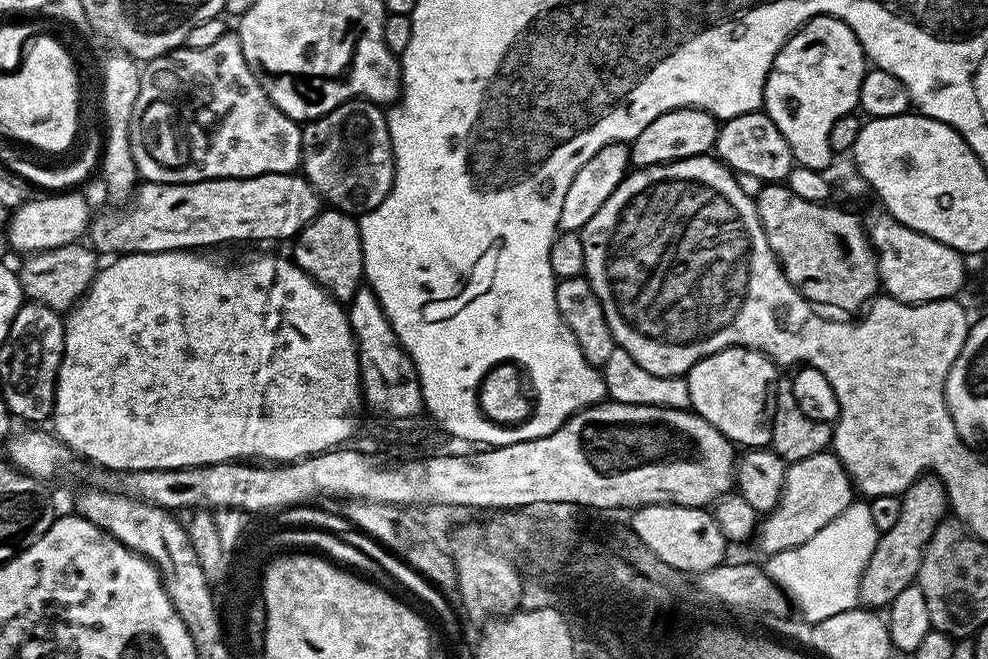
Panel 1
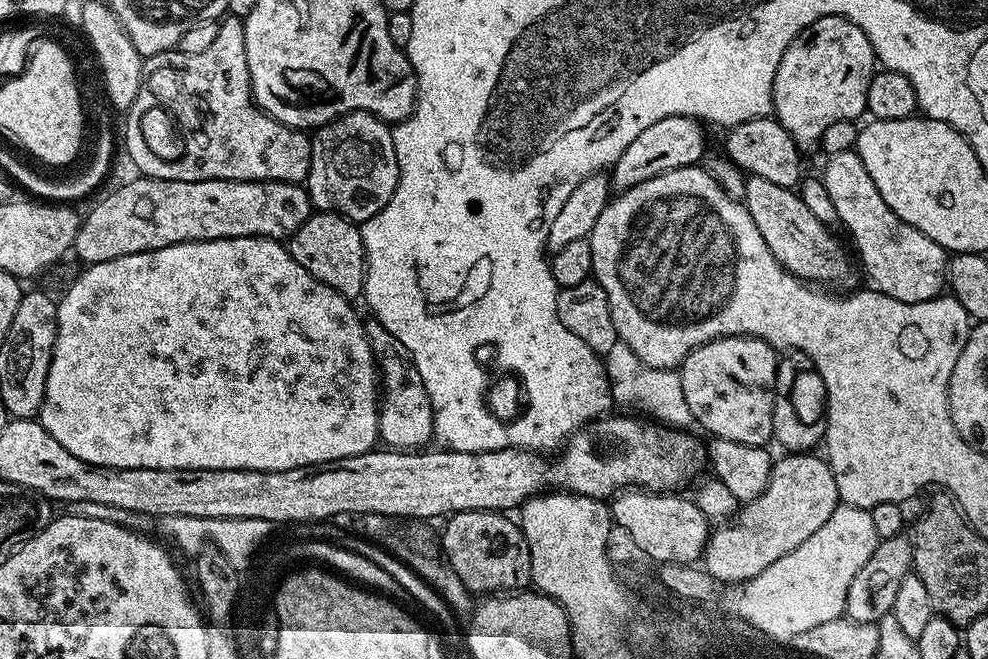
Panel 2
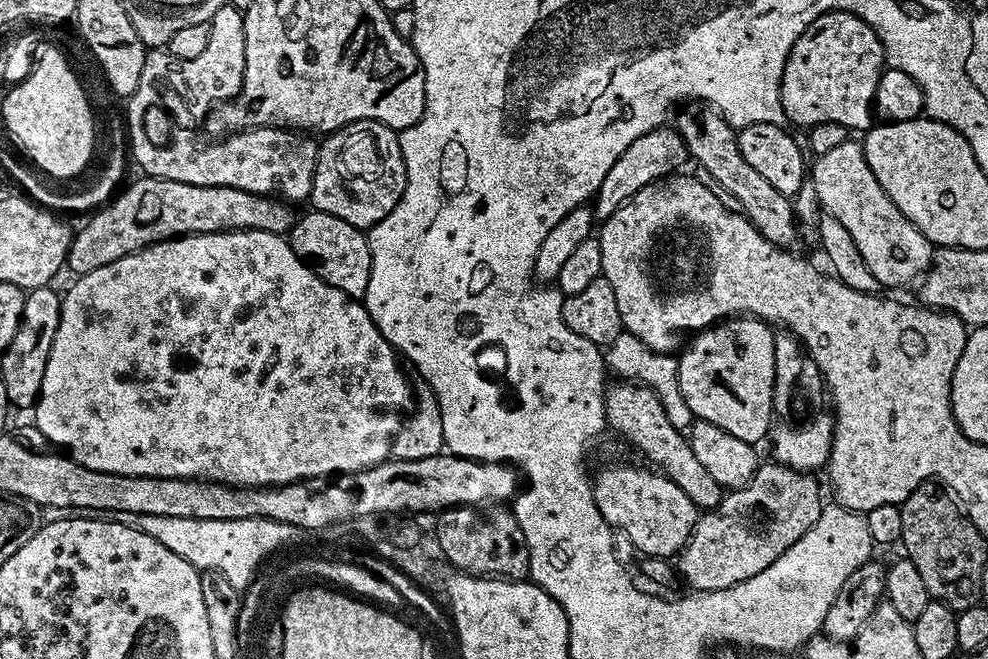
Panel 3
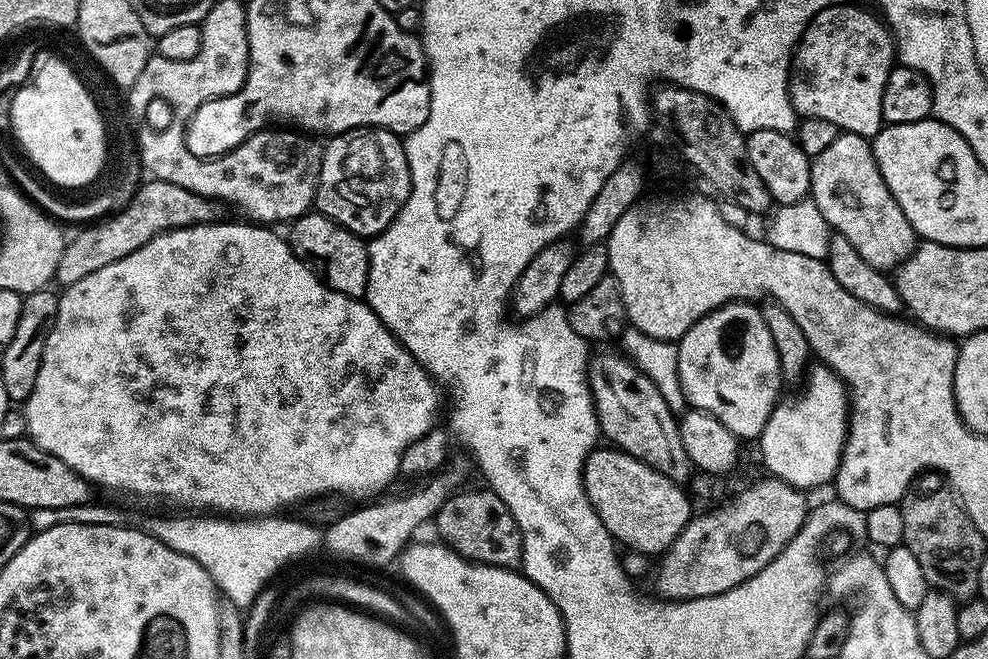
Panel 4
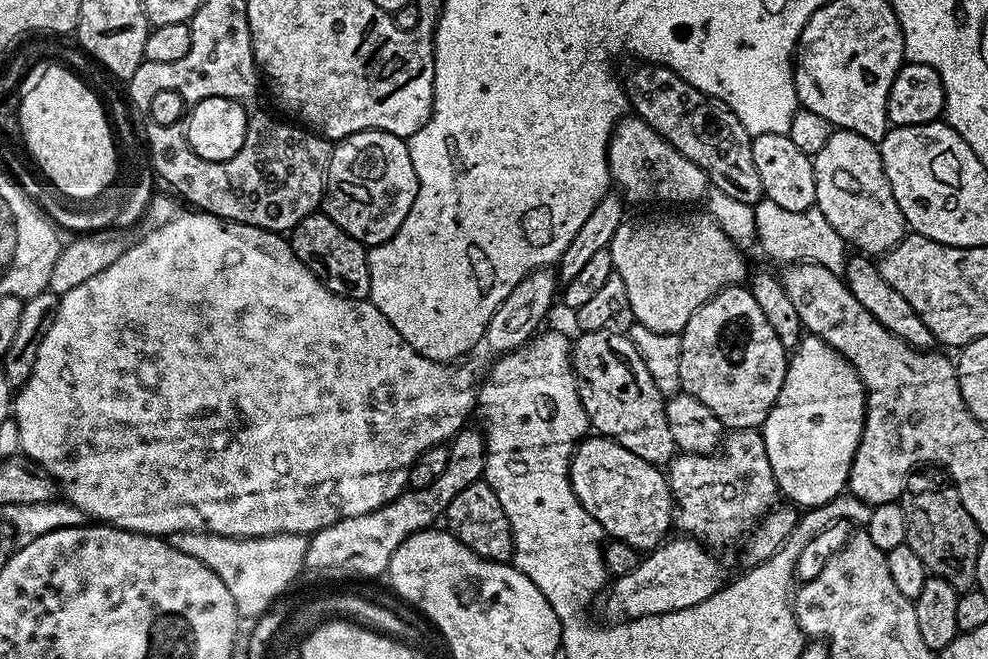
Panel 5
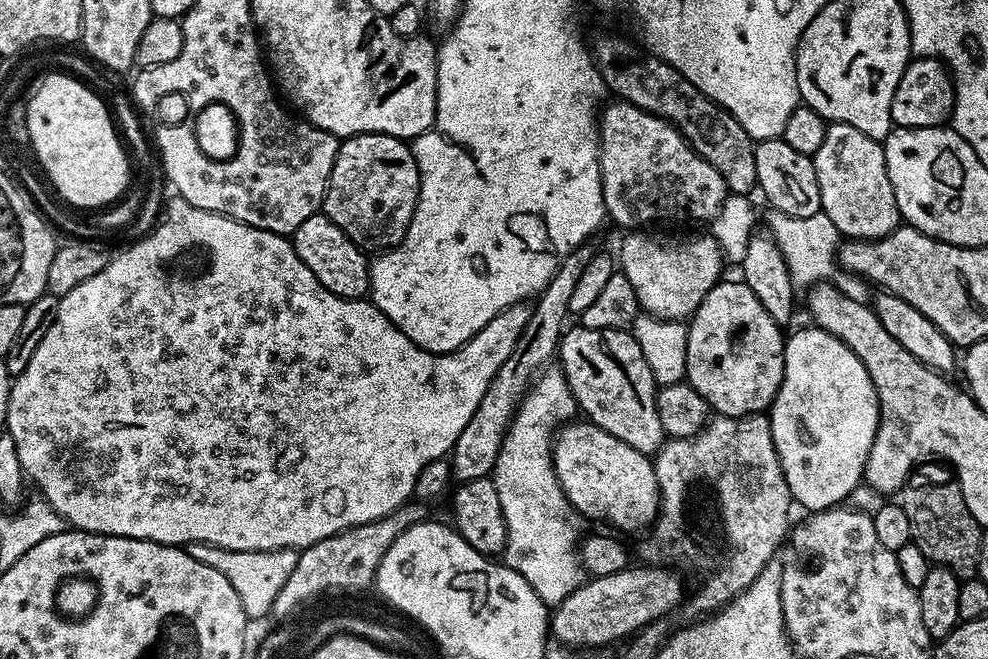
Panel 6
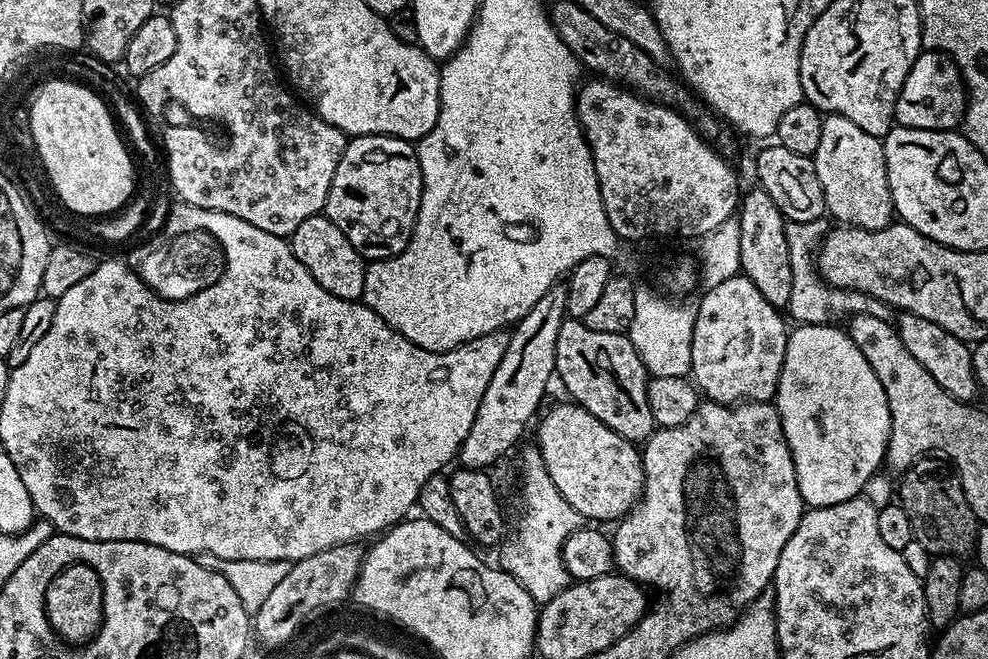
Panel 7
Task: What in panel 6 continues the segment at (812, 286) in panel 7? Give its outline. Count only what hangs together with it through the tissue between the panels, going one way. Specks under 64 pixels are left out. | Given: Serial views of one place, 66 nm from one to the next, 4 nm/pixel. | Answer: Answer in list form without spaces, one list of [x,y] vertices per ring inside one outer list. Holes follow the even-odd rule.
[[[771,209],[769,213],[766,218],[767,233],[774,238],[775,244],[781,250],[783,260],[790,270],[791,284],[798,292],[807,291],[816,283],[833,282],[846,298],[854,298],[854,302],[863,304],[869,303],[869,285],[860,277],[844,271],[839,265],[838,255],[842,237],[824,211],[815,212],[807,218],[794,218],[793,215],[782,214],[776,209]]]

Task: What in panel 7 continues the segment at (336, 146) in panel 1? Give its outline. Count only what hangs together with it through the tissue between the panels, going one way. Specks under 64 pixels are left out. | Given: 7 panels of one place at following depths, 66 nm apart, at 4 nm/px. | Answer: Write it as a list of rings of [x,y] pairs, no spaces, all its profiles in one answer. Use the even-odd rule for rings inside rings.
[[[353,136],[344,147],[323,215],[328,217],[365,261],[398,255],[412,237],[422,198],[422,170],[415,147],[397,136]]]

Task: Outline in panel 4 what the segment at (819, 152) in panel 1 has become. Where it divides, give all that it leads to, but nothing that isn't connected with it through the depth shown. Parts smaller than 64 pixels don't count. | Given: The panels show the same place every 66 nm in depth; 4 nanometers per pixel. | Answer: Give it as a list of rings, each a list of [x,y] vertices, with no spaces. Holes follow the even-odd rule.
[[[838,2],[808,23],[792,54],[788,93],[797,117],[826,118],[845,132],[871,138],[884,124],[882,90],[896,60],[896,45],[883,19],[865,8]]]

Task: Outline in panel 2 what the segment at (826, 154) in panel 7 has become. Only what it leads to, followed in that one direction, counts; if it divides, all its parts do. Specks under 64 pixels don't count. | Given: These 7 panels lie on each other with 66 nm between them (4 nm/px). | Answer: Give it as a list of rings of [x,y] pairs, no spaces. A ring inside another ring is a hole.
[[[857,152],[834,154],[828,156],[826,162],[828,165],[822,171],[826,194],[830,194],[834,210],[838,210],[842,228],[856,243],[860,264],[872,279],[871,287],[890,298],[898,298],[898,302],[911,304],[934,300],[941,295],[946,288],[950,263],[949,253],[943,246],[926,238],[922,230],[902,222],[898,214],[886,206],[882,194],[878,194],[878,186],[874,186],[874,178],[866,174],[866,166],[862,166],[862,158]]]

